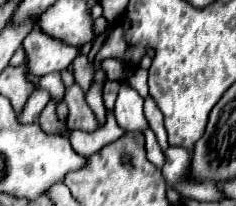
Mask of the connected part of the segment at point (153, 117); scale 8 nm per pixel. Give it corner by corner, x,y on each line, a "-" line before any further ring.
147,97
147,101
145,101
145,117
147,117
149,127
151,127
151,131
155,133
157,141
161,145
161,151
165,151
169,147
169,143
167,143
167,131
163,127
163,115
161,115
161,111
157,109
157,105
151,97

